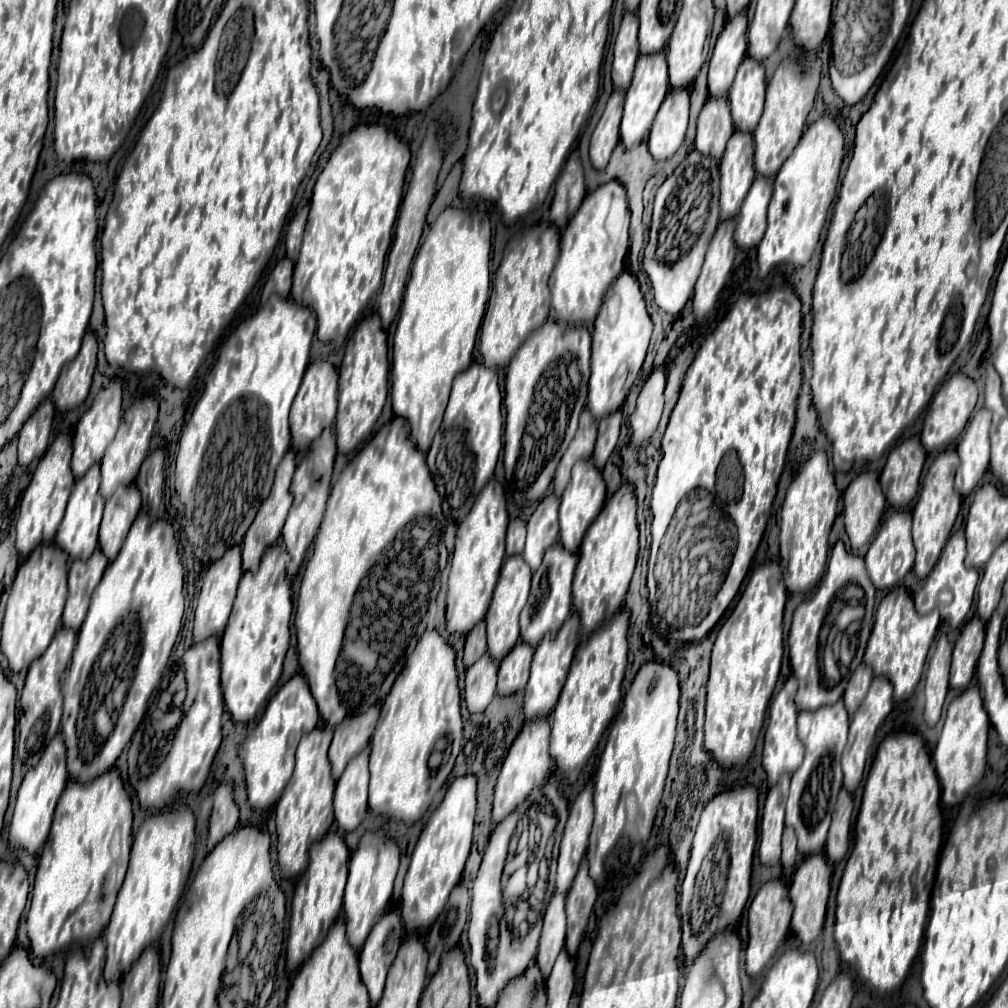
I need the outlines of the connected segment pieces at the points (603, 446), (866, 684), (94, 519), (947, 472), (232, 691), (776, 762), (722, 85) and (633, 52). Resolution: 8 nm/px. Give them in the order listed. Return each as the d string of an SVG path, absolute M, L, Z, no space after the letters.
M613 413L609 417L603 417L599 421L599 435L597 435L597 443L595 443L595 451L593 451L593 461L595 467L601 471L609 459L609 455L613 453L617 439L619 439L619 429L621 429L621 413Z
M859 665L857 673L853 673L847 689L845 689L845 695L843 695L843 701L845 701L845 709L849 711L849 715L855 715L857 707L863 703L869 687L871 687L871 669L865 667L865 665Z
M93 465L93 469L89 469L89 473L85 477L81 477L81 481L75 481L73 493L67 503L65 517L61 521L61 529L57 531L57 537L55 537L55 543L59 547L63 547L67 551L75 551L75 553L67 553L69 561L89 559L93 555L93 551L97 549L103 505L105 505L105 499L99 495L99 465Z
M947 449L945 453L939 453L935 457L935 461L931 463L925 479L923 479L923 487L919 493L919 501L915 505L913 511L913 541L915 541L915 549L917 549L917 559L915 559L915 575L919 581L923 581L935 567L947 539L951 533L951 527L959 515L959 505L961 505L961 497L955 491L955 471L959 465L959 457L953 449Z
M277 543L277 545L273 545L273 547L269 547L269 549L265 551L265 557L261 559L261 565L259 565L259 571L257 571L257 573L245 573L245 575L243 575L243 579L241 579L241 589L237 591L237 601L235 601L235 605L233 605L233 613L231 613L231 617L229 617L229 625L227 625L225 635L223 635L223 639L221 639L221 689L223 689L225 705L227 705L227 709L229 709L229 713L231 713L231 717L233 717L235 721L243 721L243 723L245 723L245 721L251 721L251 719L257 715L257 711L267 703L267 699L269 699L273 687L277 685L277 681L279 681L279 677L281 677L283 659L285 659L285 653L287 653L287 649L289 649L289 635L291 635L289 625L291 625L291 609L293 609L293 603L291 603L291 583L289 583L287 573L285 573L287 561L289 561L289 555L285 553L283 545Z
M791 675L785 683L785 687L773 697L771 701L771 711L769 711L769 725L765 733L765 749L763 749L763 767L767 771L769 783L777 785L779 777L783 773L795 773L799 765L803 763L803 745L797 737L797 707L795 707L795 693L797 693L797 679Z
M731 17L725 23L723 33L717 39L717 45L709 63L709 95L727 97L737 69L747 57L747 17Z
M625 13L619 27L615 53L613 53L613 83L617 89L623 89L623 91L627 91L631 85L635 63L639 57L637 31L639 31L637 15Z

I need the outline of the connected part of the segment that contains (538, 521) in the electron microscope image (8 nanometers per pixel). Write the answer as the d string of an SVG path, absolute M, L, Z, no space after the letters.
M547 495L527 521L527 543L523 559L533 571L539 569L545 551L559 541L557 511L559 499L555 495Z

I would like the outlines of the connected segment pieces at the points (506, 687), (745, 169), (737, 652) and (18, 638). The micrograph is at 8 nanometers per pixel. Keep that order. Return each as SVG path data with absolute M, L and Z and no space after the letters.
M519 641L515 645L513 653L509 653L509 657L505 657L505 661L499 663L497 695L507 697L507 695L517 693L519 689L525 689L533 653L535 653L535 649L531 645L525 645L523 641Z
M735 131L721 159L721 219L735 219L753 181L753 135Z
M777 565L757 567L733 613L719 629L711 655L711 675L707 685L705 749L723 769L743 767L757 743L765 721L765 711L779 679L783 659L783 609L787 589Z
M41 545L41 549L37 549L29 561L19 565L17 577L9 591L1 637L1 651L7 657L13 673L27 671L29 665L45 653L55 637L67 599L67 569L69 561L55 545Z

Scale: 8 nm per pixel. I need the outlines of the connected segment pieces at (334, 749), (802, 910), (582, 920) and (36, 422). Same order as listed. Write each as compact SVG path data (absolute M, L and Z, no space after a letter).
M371 707L367 713L361 713L353 719L345 719L335 727L335 735L329 749L329 761L333 767L335 781L343 775L347 763L369 745L377 719L379 707Z
M825 855L809 857L809 861L803 861L797 867L795 879L791 885L791 901L795 907L791 929L793 929L795 937L801 939L803 943L813 943L821 935L823 923L825 923L825 913L827 913L829 891L831 891L831 865L829 865Z
M587 861L581 863L581 869L575 877L573 889L567 895L567 943L565 949L571 957L577 955L583 931L589 923L589 917L593 913L593 905L597 899L597 885L595 881L589 877L589 867Z
M45 399L39 409L27 419L19 433L19 465L27 467L33 459L39 459L51 441L51 425L53 425L55 407L51 399Z

